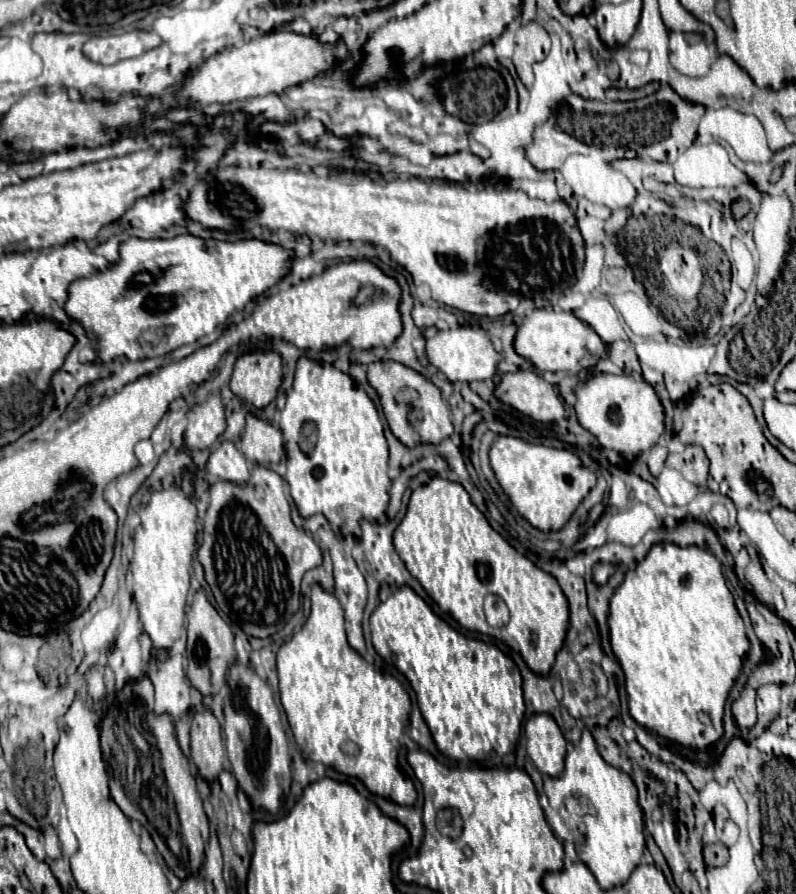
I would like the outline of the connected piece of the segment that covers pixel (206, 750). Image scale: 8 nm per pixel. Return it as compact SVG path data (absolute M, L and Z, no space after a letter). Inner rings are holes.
M210 708L194 712L190 746L192 762L198 766L200 776L208 782L216 780L224 766L224 742L220 724Z

